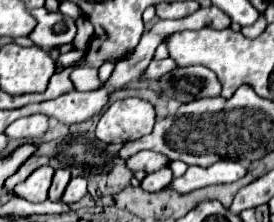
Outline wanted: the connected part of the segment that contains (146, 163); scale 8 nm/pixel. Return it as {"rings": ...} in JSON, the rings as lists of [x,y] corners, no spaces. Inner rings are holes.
{"rings":[[[142,150],[138,154],[134,154],[132,158],[128,158],[126,166],[132,168],[132,172],[138,172],[138,170],[144,170],[146,174],[148,172],[158,172],[162,168],[166,168],[170,164],[170,160],[160,154],[160,152],[152,152],[152,150]]]}

